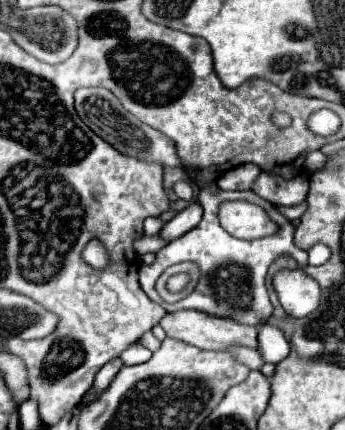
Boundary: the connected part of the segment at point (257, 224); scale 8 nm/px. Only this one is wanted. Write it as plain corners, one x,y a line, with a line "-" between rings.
227,201
219,206
221,226
235,238
261,238
275,232
275,224
263,208
247,201

